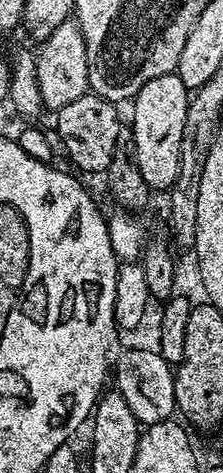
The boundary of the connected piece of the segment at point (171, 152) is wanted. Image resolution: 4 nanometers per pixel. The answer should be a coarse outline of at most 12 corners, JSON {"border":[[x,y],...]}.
{"border":[[178,72],[134,98],[135,162],[152,191],[181,164],[189,90]]}

